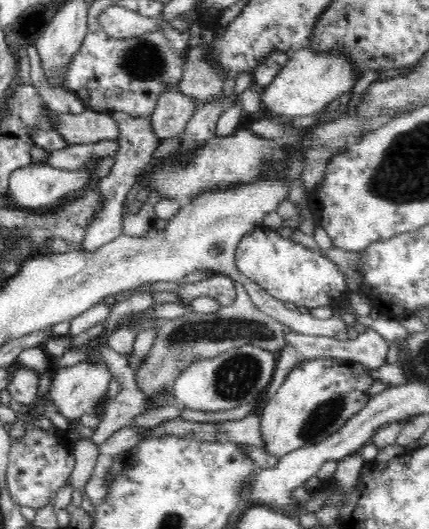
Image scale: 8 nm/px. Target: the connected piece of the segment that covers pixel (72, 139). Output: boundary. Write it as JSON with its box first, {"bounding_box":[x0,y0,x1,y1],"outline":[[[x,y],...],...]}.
{"bounding_box":[51,109,119,145],"outline":[[[87,109],[83,113],[60,113],[51,110],[55,132],[71,145],[87,145],[99,141],[117,140],[119,126],[109,113]]]}

